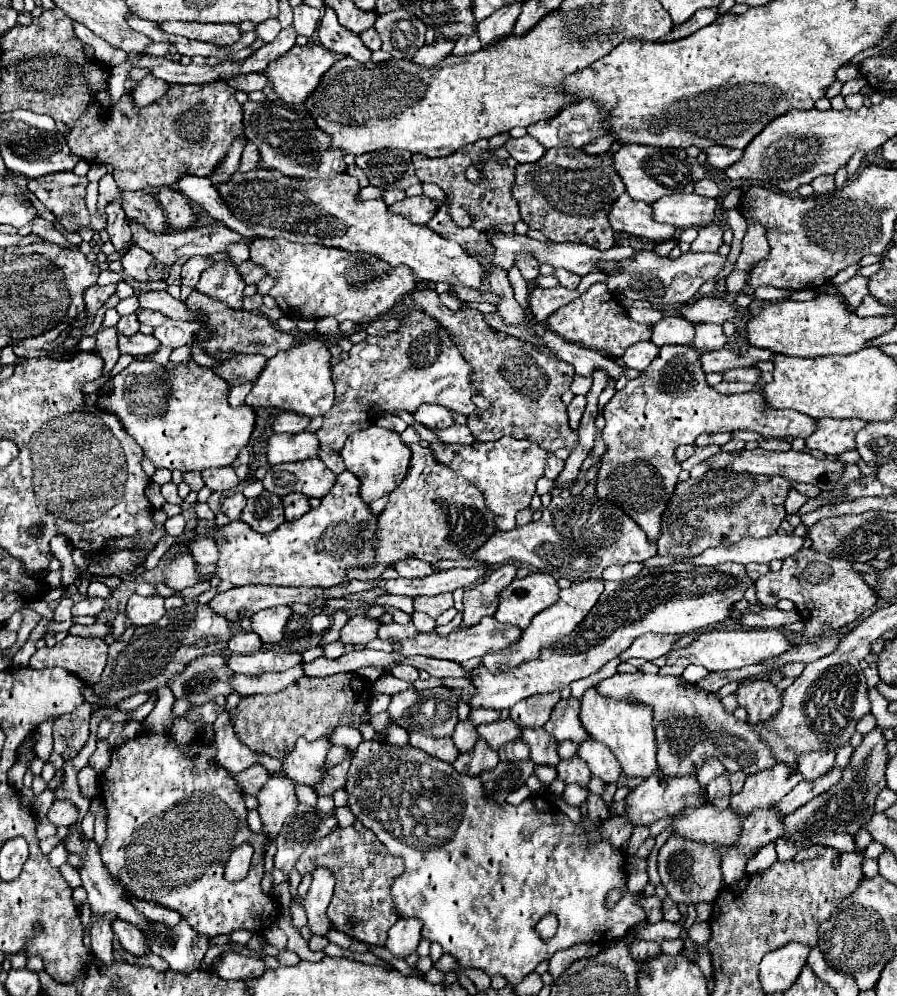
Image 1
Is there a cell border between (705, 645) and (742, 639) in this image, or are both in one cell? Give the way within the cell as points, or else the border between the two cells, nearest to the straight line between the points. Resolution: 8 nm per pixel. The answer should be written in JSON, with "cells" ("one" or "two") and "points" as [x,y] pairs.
{"cells":"one","points":[[722,643]]}

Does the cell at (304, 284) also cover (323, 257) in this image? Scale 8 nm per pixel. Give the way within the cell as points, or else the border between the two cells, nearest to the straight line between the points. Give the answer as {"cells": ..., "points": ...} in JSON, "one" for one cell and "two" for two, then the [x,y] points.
{"cells":"one","points":[[312,271]]}

